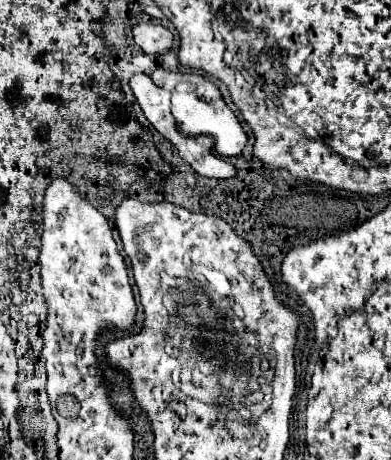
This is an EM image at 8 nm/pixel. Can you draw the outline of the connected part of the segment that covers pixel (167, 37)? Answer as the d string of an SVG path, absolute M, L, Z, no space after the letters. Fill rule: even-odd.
M141 23L133 27L133 39L143 53L165 53L171 49L173 33L159 23Z

